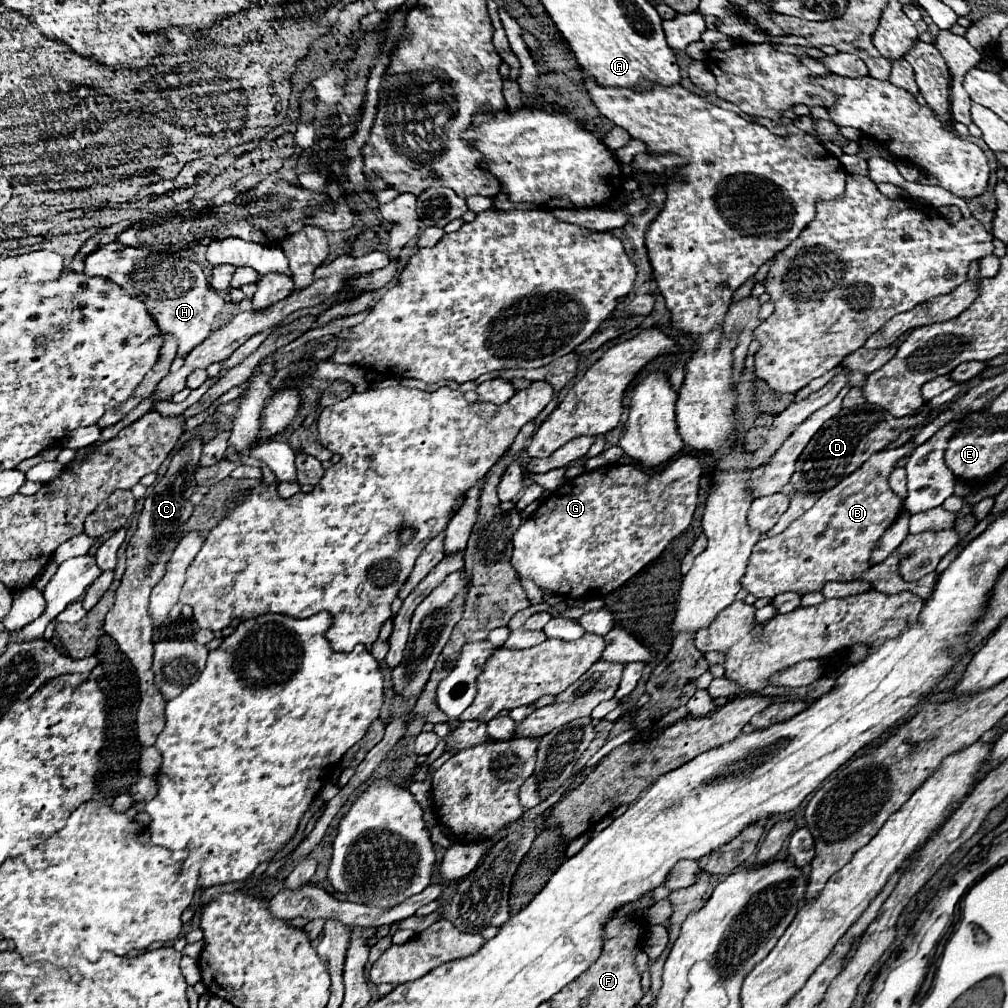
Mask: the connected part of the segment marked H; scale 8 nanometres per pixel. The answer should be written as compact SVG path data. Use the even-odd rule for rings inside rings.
M119 241L101 245L87 255L85 273L89 277L103 277L121 285L129 295L141 299L147 313L155 319L161 333L169 333L179 339L179 355L187 355L205 337L211 335L215 317L223 311L223 297L211 289L211 283L199 263L181 257L179 247L129 247Z

